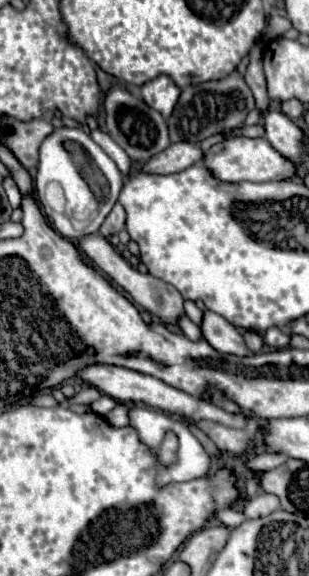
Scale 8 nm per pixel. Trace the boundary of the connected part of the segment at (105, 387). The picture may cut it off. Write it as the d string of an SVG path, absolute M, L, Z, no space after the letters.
M95 363L95 365L89 365L85 367L85 371L79 371L77 377L81 377L83 381L91 383L95 389L99 389L101 393L113 397L115 401L121 401L121 403L127 403L127 401L133 401L133 403L145 403L149 407L155 407L155 409L163 409L167 413L177 413L177 415L185 415L193 421L199 421L199 419L211 419L215 423L223 423L223 425L229 425L229 427L243 427L245 425L245 417L241 415L231 415L231 413L225 413L223 409L211 405L211 403L205 403L201 399L195 399L193 395L187 395L183 391L177 391L173 387L169 387L167 383L151 377L151 375L145 375L145 373L137 373L137 371L131 371L131 369L125 369L125 367L113 367L113 365L101 365L101 363Z

